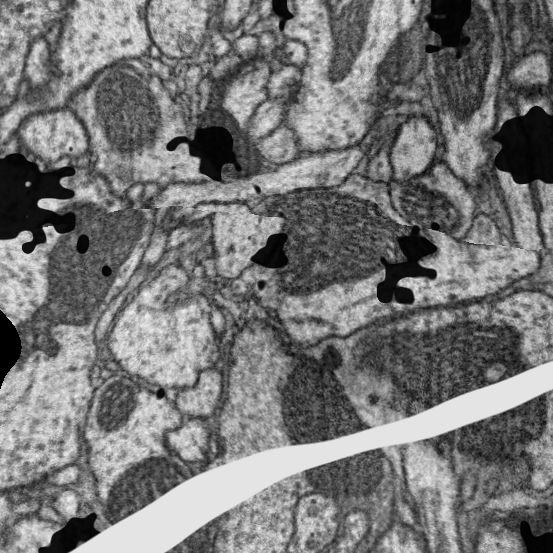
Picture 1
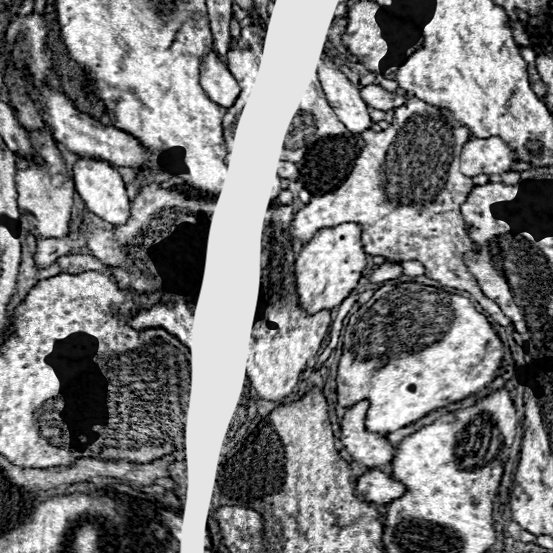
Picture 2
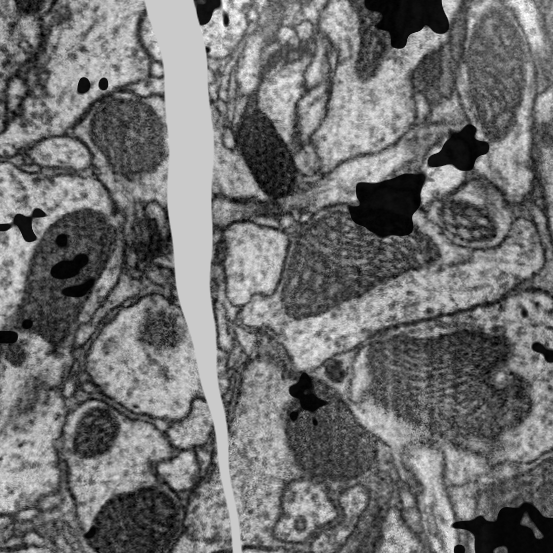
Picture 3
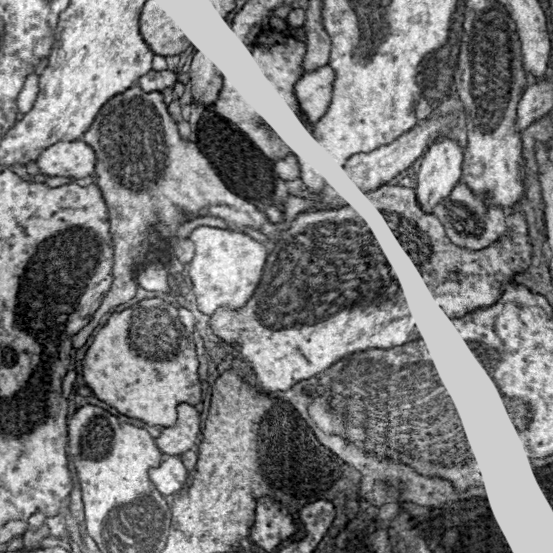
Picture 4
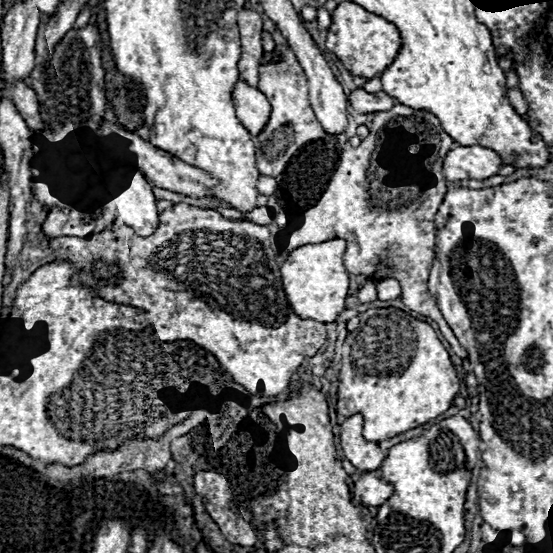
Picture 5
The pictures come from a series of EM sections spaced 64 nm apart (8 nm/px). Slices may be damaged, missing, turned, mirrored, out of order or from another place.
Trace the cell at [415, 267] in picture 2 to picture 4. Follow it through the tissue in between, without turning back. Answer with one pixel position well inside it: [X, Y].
[149, 277]

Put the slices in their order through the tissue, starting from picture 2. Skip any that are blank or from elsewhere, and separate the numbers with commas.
2, 5, 4, 3, 1

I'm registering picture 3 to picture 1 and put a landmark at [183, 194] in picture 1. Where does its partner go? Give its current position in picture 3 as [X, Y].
[223, 207]

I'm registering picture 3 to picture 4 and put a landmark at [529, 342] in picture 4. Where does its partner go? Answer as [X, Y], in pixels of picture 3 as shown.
[526, 336]

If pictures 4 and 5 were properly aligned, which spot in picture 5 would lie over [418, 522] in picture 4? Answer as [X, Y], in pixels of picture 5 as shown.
[113, 491]

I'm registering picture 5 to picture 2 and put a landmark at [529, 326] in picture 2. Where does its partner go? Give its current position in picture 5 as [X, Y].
[483, 358]

